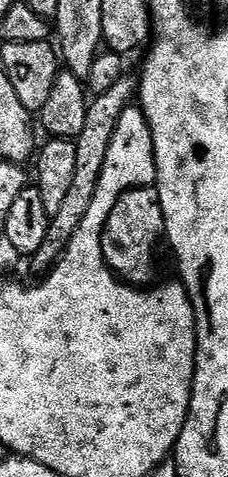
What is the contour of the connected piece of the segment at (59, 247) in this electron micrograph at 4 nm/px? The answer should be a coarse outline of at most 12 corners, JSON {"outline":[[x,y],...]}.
{"outline":[[139,81],[93,97],[73,140],[76,171],[32,271],[52,271],[96,198],[108,146]]}

